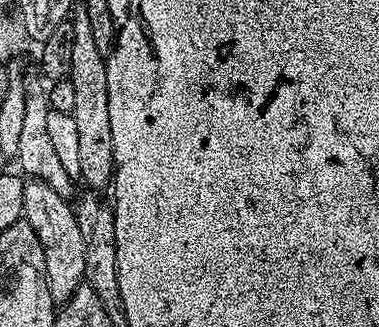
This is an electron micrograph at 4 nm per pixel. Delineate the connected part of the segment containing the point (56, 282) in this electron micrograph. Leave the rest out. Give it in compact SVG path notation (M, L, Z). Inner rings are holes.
M29 178L25 180L25 189L23 190L23 219L29 223L31 230L35 230L35 234L43 246L43 262L47 270L47 290L51 290L54 305L63 305L71 298L71 294L75 294L75 290L85 279L83 237L79 234L79 222L75 222L73 204L66 197L55 194L55 190L51 190L51 186L47 186L41 180Z

